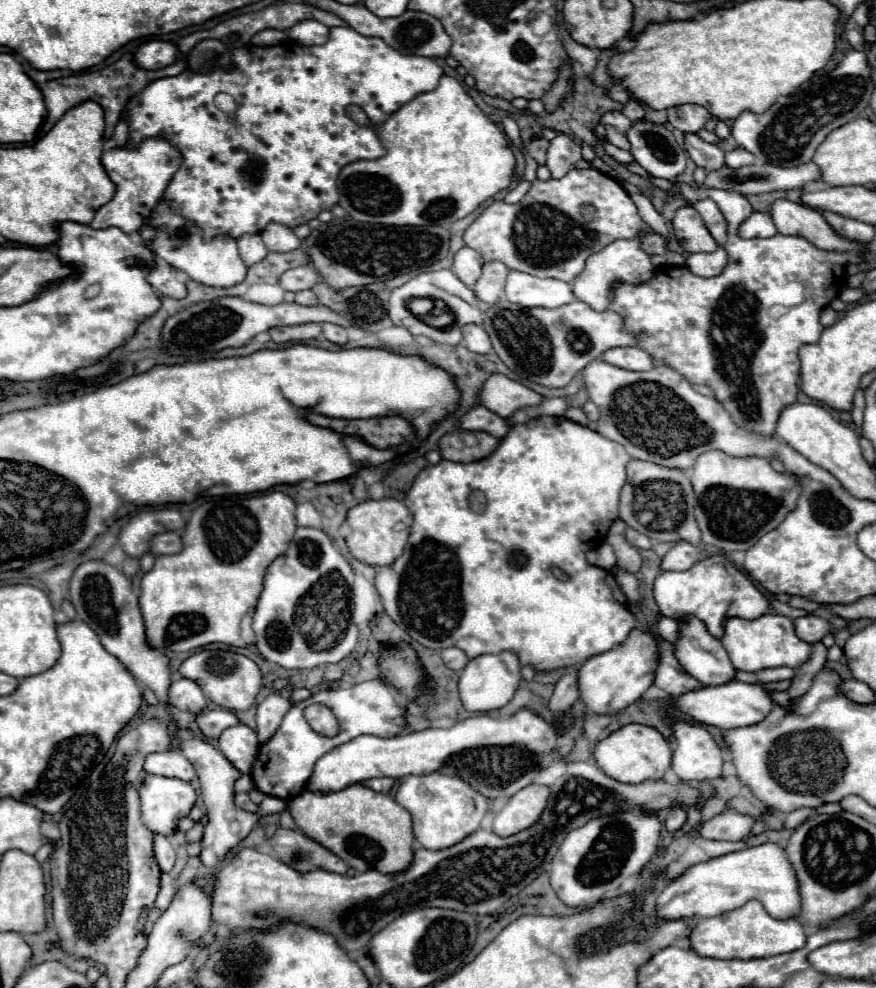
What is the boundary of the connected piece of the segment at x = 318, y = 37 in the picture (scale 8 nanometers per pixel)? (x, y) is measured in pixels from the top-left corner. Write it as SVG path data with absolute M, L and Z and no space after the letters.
M304 20L298 22L292 30L290 30L290 38L302 46L320 46L322 42L326 42L330 34L330 28L316 22L316 20Z

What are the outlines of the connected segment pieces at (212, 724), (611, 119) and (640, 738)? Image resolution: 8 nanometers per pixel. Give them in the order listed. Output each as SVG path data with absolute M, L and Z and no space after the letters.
M212 710L212 712L198 714L198 724L206 738L218 738L226 728L236 726L238 722L240 720L230 710Z
M608 112L608 114L604 114L602 116L602 120L600 120L600 124L604 124L604 126L614 126L618 132L622 132L624 136L628 134L628 130L630 130L630 126L632 126L632 122L622 114L622 112Z
M628 724L612 732L606 740L602 740L594 750L594 758L598 768L610 778L626 784L640 784L646 780L664 778L666 770L670 770L672 764L672 748L656 728L642 724Z

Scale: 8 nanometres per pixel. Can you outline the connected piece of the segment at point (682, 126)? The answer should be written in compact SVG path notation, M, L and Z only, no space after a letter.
M682 104L668 110L668 122L680 132L698 132L710 118L712 114L698 104Z

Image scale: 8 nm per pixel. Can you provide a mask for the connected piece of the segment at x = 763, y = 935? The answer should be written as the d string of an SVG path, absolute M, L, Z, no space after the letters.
M754 904L754 908L724 912L714 918L702 918L688 934L690 950L694 950L698 956L704 958L738 958L738 960L768 958L788 950L802 948L802 944L804 944L802 924L796 918L786 920L772 918L762 904Z

